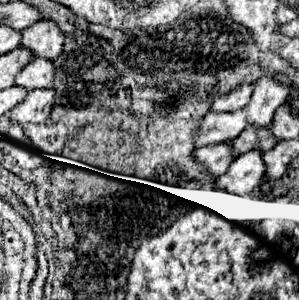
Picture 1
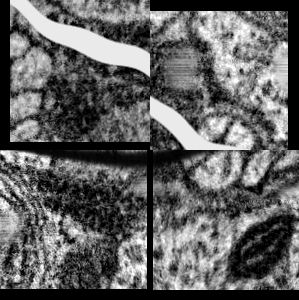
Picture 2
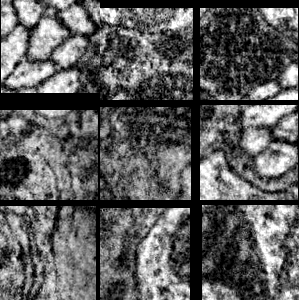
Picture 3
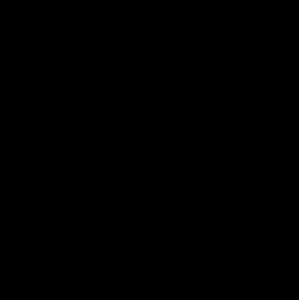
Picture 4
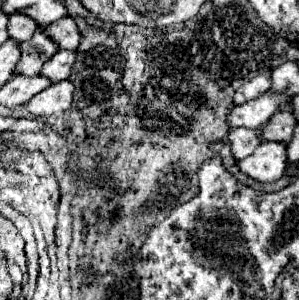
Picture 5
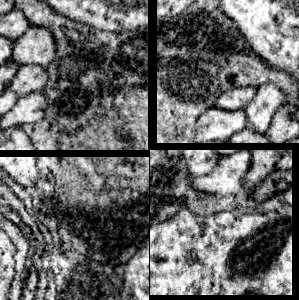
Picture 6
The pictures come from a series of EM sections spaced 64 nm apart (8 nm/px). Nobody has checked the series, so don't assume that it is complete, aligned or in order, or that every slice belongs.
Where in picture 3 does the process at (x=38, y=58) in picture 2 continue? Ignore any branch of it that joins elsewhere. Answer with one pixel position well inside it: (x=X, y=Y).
(x=77, y=20)

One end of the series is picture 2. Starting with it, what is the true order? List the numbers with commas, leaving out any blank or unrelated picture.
2, 6, 1, 5, 3

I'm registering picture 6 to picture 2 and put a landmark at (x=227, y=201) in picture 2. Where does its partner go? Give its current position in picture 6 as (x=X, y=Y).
(x=220, y=212)

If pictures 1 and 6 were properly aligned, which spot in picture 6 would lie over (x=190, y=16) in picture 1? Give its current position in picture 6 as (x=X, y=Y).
(x=199, y=8)

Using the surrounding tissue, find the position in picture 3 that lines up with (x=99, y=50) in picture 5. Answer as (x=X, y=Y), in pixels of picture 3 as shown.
(x=99, y=42)

